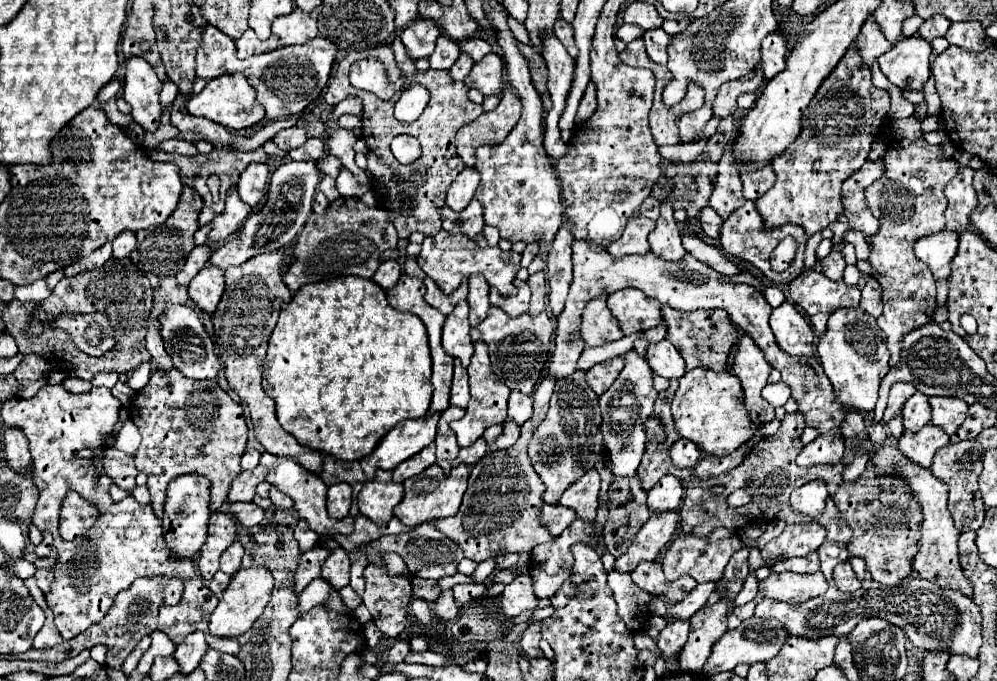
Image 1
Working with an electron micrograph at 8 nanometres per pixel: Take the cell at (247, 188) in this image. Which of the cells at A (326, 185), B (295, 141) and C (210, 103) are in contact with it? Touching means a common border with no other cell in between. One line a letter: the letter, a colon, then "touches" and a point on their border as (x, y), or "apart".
A: apart
B: apart
C: apart

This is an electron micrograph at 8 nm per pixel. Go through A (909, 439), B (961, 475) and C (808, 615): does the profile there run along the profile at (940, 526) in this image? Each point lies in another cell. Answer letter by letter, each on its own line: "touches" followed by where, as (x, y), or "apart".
A: touches (908, 459)
B: touches (947, 498)
C: touches (940, 586)

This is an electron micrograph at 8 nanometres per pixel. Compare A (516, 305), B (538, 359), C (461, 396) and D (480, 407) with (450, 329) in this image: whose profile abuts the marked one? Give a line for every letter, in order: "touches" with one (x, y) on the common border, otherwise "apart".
A: apart
B: touches (470, 335)
C: touches (460, 363)
D: touches (472, 354)

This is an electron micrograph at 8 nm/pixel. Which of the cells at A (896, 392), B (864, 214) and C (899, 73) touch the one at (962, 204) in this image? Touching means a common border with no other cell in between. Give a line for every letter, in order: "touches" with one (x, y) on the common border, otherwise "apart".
A: apart
B: apart
C: apart

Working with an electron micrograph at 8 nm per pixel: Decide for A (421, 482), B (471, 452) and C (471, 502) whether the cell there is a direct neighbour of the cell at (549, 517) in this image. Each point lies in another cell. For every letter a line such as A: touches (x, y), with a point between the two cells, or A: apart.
A: apart
B: apart
C: touches (543, 524)

